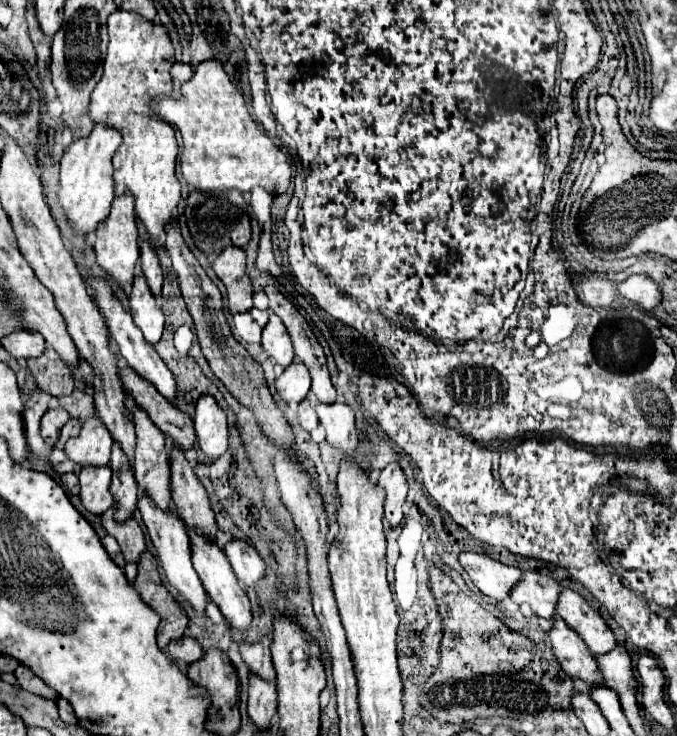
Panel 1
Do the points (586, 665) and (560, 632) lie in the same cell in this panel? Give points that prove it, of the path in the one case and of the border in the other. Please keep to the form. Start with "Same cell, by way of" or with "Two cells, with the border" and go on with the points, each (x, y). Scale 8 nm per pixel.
Same cell, by way of (586, 662), (564, 645)

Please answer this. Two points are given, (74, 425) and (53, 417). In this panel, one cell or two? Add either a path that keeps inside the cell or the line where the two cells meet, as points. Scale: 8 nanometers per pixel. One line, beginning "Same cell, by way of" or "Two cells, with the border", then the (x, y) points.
Two cells, with the border (56, 447), (56, 444), (58, 443), (61, 434), (61, 429), (66, 425), (66, 422), (70, 421), (71, 417)

